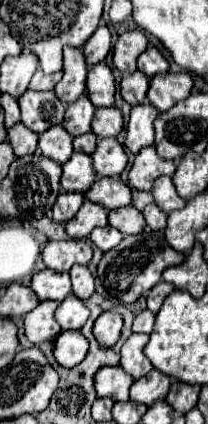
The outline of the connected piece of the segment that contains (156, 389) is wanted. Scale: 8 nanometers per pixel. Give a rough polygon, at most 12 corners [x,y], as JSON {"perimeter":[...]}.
{"perimeter":[[152,369],[134,381],[130,399],[150,407],[166,399],[170,377]]}

